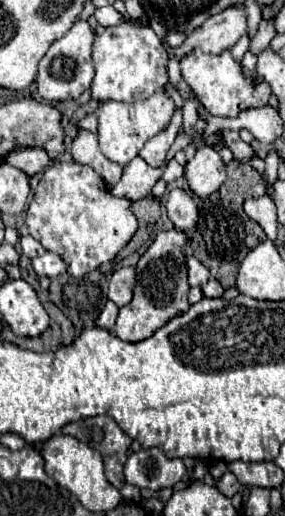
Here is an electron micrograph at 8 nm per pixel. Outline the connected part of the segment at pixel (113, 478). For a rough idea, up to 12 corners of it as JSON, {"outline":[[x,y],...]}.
{"outline":[[109,415],[67,423],[63,435],[97,449],[121,489],[131,437]]}

